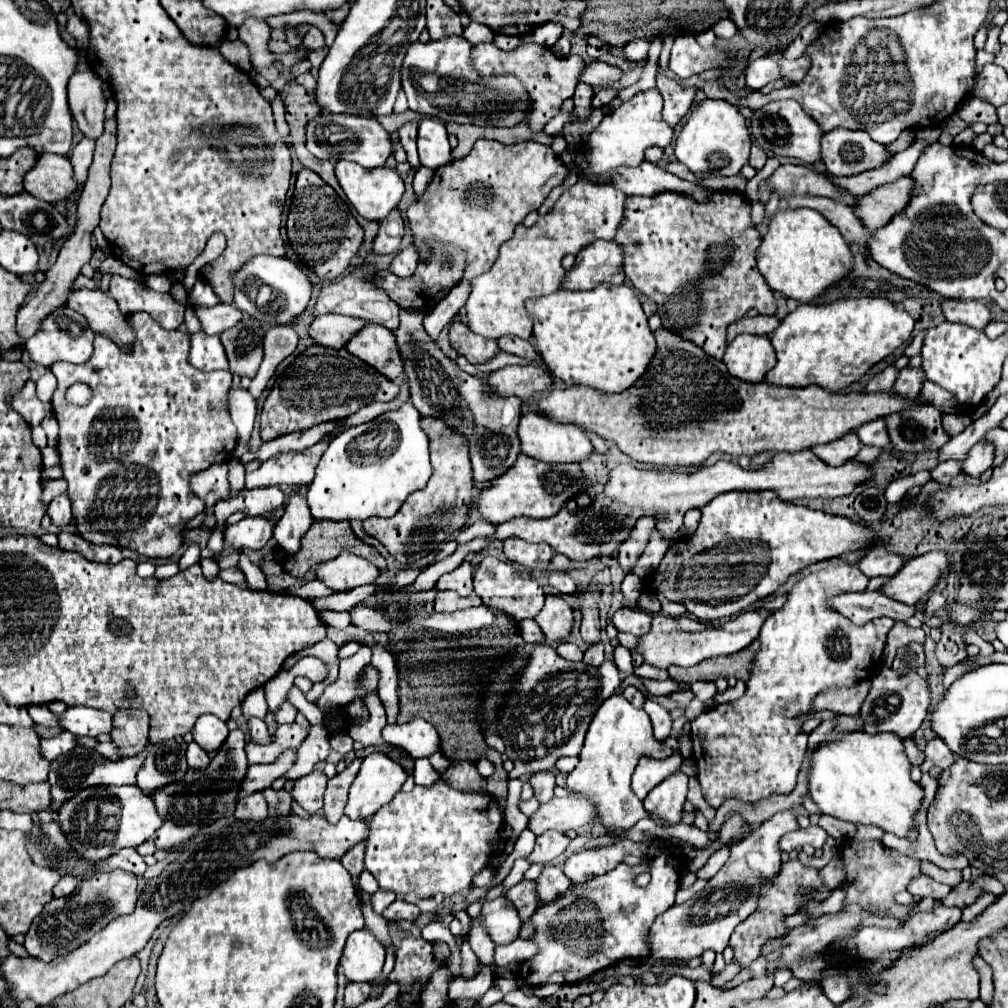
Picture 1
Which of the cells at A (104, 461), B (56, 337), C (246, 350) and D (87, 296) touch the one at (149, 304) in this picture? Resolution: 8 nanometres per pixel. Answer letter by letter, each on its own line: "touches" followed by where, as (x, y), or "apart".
A: touches (154, 320)
B: apart
C: apart
D: touches (118, 304)

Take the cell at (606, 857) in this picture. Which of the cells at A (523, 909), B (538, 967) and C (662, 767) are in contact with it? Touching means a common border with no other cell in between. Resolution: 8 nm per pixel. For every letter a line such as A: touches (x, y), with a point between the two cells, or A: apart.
A: apart
B: touches (598, 876)
C: apart

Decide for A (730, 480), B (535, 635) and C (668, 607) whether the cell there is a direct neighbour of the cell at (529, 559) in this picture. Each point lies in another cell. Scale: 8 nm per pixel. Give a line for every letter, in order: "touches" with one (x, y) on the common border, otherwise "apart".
A: touches (531, 542)
B: apart
C: apart

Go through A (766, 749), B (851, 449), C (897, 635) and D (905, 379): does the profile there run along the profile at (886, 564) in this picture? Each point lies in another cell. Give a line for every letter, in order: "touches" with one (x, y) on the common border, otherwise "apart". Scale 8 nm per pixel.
A: touches (861, 571)
B: apart
C: apart
D: apart

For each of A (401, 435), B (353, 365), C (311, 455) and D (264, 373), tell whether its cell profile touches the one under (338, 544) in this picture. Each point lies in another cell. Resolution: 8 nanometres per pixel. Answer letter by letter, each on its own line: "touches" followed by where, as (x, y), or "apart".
A: touches (331, 520)
B: apart
C: apart
D: apart

